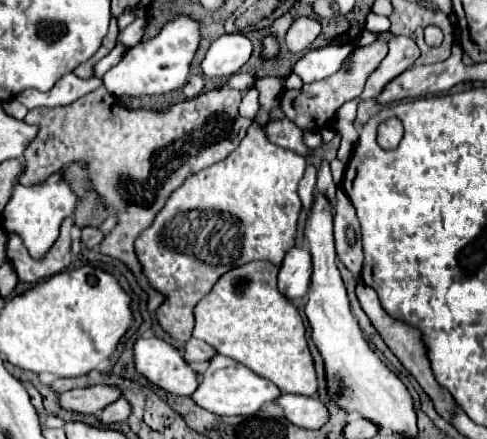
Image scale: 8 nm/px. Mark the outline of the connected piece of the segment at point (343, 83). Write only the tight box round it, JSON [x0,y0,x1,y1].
[281,33,389,129]

